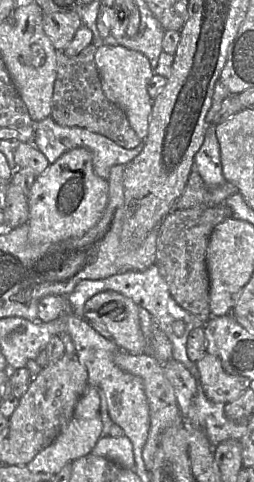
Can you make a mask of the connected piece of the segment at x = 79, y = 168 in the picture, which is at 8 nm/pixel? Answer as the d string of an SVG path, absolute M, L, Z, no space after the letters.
M79 147L64 153L45 173L36 177L27 195L30 244L41 246L84 235L102 217L108 190L108 181L94 171L91 151Z

